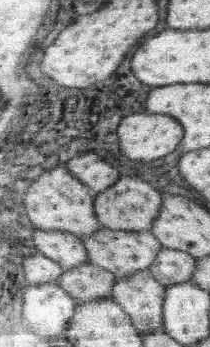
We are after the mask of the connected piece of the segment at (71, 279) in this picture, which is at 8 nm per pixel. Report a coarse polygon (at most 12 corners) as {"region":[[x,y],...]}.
{"region":[[89,261],[58,284],[81,305],[113,297],[118,277]]}

